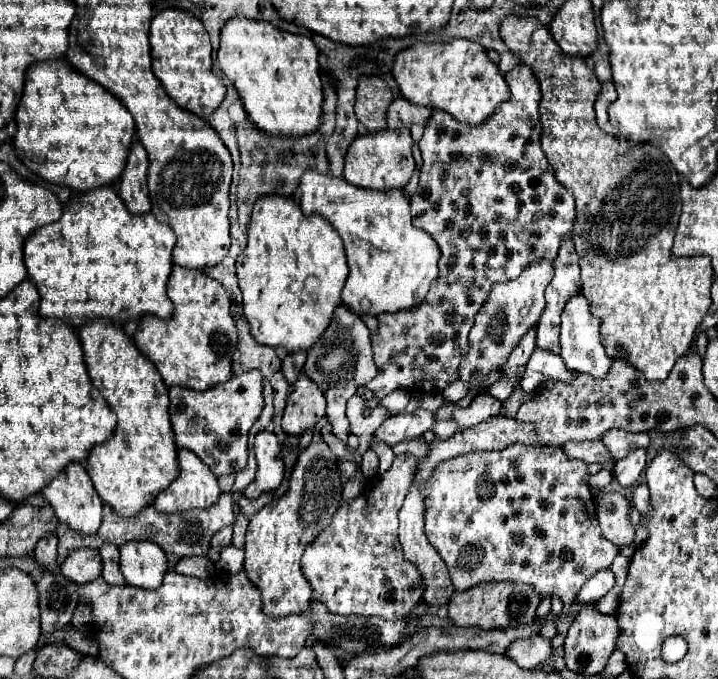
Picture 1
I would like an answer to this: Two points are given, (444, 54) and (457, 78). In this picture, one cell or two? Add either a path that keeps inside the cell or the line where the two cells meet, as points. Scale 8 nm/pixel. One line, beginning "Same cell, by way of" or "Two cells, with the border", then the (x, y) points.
Same cell, by way of (457, 74)

